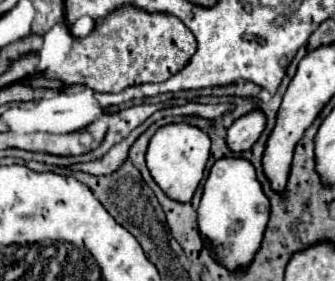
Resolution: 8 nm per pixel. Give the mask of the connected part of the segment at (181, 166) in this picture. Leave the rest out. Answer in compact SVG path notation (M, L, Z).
M168 124L156 130L148 144L146 166L154 182L162 188L168 198L176 202L190 202L200 180L204 178L204 168L210 156L210 138L200 128L188 124Z

